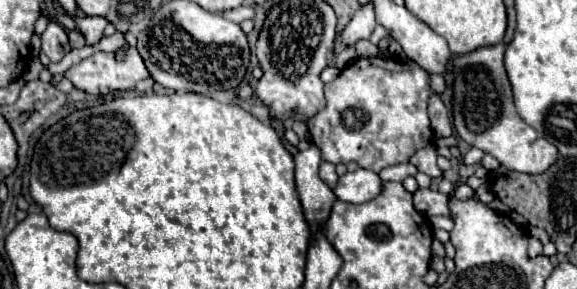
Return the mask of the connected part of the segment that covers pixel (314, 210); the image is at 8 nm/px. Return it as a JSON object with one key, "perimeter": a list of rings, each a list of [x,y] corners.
{"perimeter":[[[313,144],[309,150],[299,151],[294,155],[295,182],[301,198],[301,206],[305,210],[305,218],[315,228],[317,224],[327,222],[331,204],[337,200],[333,190],[321,182],[317,176],[321,164],[321,152]]]}

